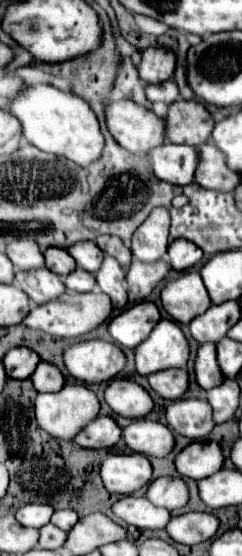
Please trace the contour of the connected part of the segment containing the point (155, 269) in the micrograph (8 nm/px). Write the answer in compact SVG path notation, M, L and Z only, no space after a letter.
M133 260L127 270L129 284L129 302L141 302L151 294L151 290L167 276L169 264L165 260L157 262L141 262Z

